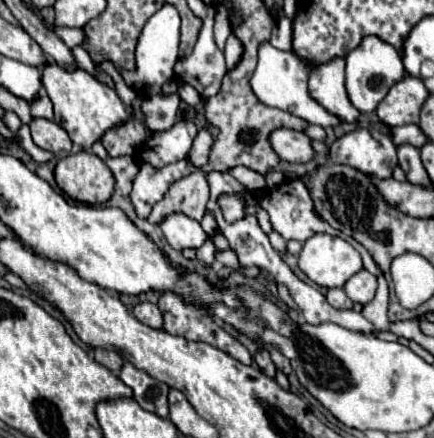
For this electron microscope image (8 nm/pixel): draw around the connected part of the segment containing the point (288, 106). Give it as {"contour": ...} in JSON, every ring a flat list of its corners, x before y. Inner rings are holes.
{"contour":[[265,41,259,47,259,59,257,59,257,69,251,77,251,89,259,97,261,103,289,111,295,117,301,117,309,123,315,123,321,127,331,127,331,125,341,123,341,119,337,115,323,111,323,107,319,107,319,103,315,103,315,99,311,99,311,95,307,91,309,73,311,73,311,65,303,63,303,59,299,59,299,55,295,55,293,51,279,51,269,41]]}

